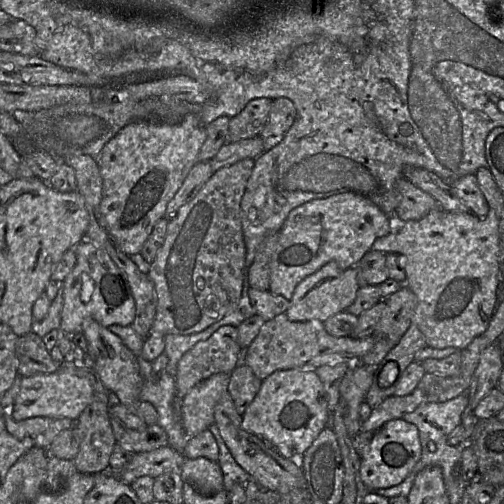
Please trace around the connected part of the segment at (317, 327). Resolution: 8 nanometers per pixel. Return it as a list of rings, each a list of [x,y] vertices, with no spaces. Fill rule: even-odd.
[[[285,312],[265,322],[247,347],[245,364],[260,380],[264,381],[278,370],[313,370],[323,365],[341,362],[361,362],[362,357],[374,346],[373,336],[357,339],[351,336],[335,337],[326,331],[319,320],[290,321]]]

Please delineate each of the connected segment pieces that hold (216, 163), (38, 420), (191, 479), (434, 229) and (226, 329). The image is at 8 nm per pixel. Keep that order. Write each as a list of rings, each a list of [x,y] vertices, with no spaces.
[[[255,136],[253,138],[225,144],[209,162],[215,173],[222,167],[231,165],[240,160],[247,158],[255,159],[263,152],[263,141],[260,136]]]
[[[3,410],[7,431],[18,439],[30,437],[36,447],[47,449],[56,436],[75,426],[75,421],[68,418],[34,417],[15,421],[10,413]]]
[[[206,458],[185,460],[180,470],[183,483],[188,483],[203,496],[212,496],[224,490],[224,481],[218,461]]]
[[[440,207],[431,210],[426,216],[418,220],[408,220],[395,224],[393,230],[378,239],[372,245],[373,251],[381,251],[384,253],[395,253],[399,255],[404,264],[406,272],[407,285],[416,295],[417,303],[413,314],[412,323],[415,323],[420,331],[423,333],[426,346],[436,349],[444,349],[447,347],[454,347],[458,351],[466,348],[477,336],[481,335],[488,327],[489,321],[493,316],[499,301],[499,242],[500,242],[500,229],[499,219],[496,213],[490,208],[488,214],[484,218],[477,217],[470,211],[468,212],[449,212]]]
[[[231,325],[221,326],[206,340],[197,342],[190,350],[183,354],[178,362],[174,378],[176,395],[184,399],[194,386],[213,374],[231,373],[237,366],[240,350],[237,328]]]

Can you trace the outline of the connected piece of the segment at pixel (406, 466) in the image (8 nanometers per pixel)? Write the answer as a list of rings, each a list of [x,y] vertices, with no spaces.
[[[393,419],[373,433],[373,438],[361,454],[360,475],[371,489],[395,486],[413,470],[421,457],[421,443],[417,426],[403,419]]]

